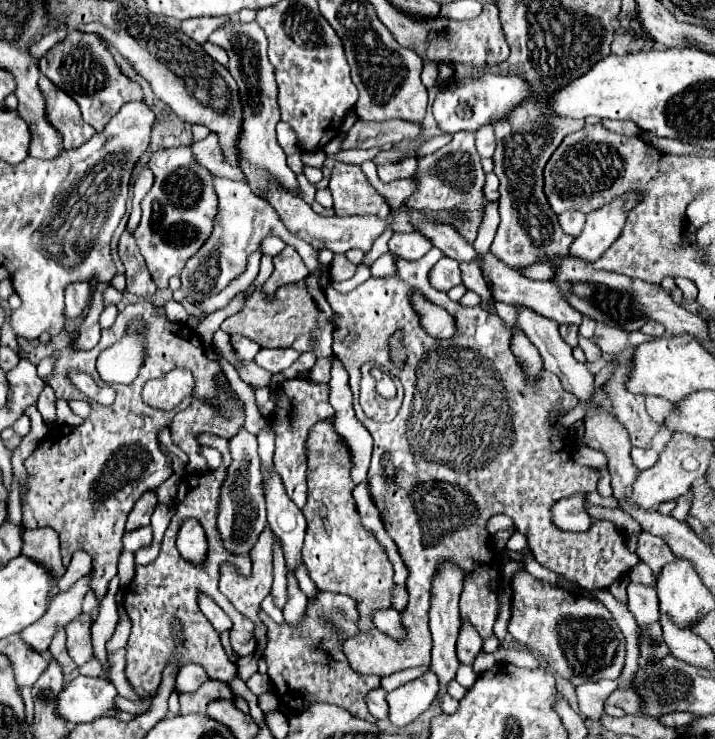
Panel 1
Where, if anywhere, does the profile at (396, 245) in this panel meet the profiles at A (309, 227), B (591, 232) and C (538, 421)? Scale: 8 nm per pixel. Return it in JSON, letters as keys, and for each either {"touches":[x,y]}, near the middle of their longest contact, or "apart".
{"A":{"touches":[405,231]},"B":"apart","C":{"touches":[413,259]}}

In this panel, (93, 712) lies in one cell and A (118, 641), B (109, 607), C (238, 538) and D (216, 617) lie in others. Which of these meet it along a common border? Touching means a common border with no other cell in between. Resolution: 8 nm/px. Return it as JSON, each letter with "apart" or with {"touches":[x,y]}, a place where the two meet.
{"A":"apart","B":{"touches":[105,679]},"C":"apart","D":"apart"}

